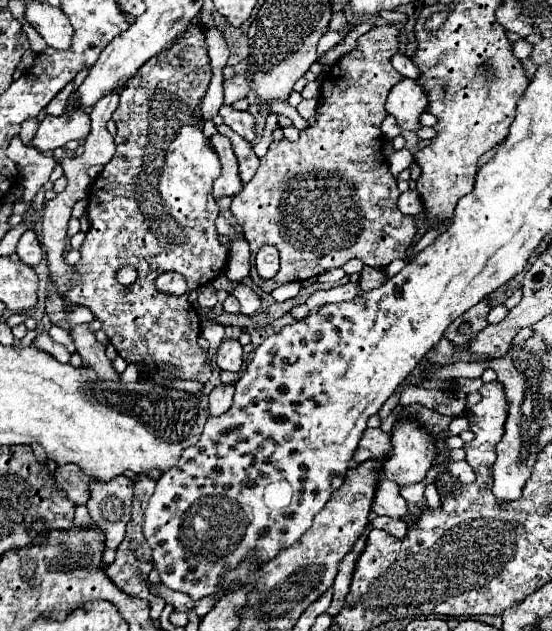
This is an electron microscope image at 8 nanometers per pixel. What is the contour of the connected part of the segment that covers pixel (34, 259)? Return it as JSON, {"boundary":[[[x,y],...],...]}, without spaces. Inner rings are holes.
{"boundary":[[[27,230],[17,244],[17,254],[21,258],[21,262],[25,262],[27,266],[37,266],[43,260],[43,250],[41,244],[37,240],[37,234],[33,230]]]}

